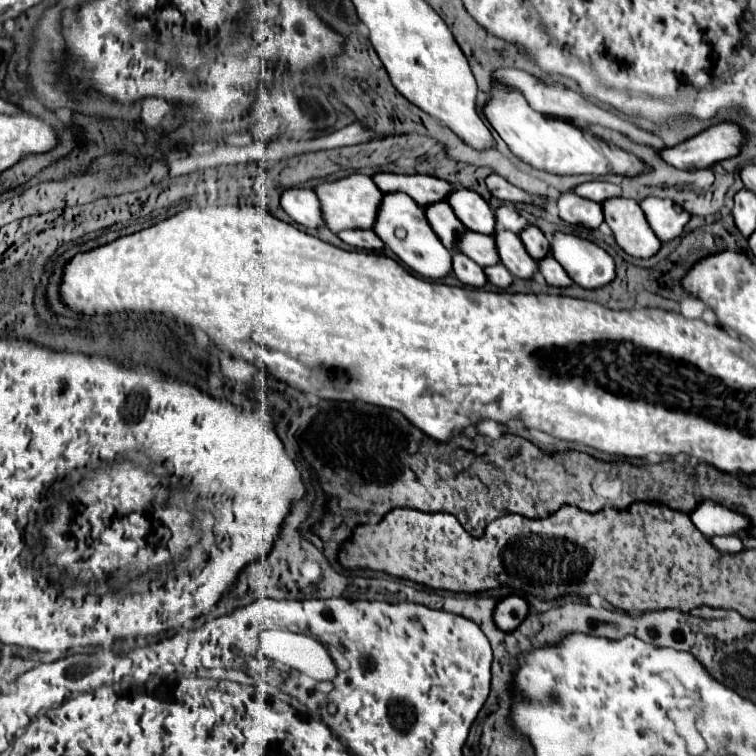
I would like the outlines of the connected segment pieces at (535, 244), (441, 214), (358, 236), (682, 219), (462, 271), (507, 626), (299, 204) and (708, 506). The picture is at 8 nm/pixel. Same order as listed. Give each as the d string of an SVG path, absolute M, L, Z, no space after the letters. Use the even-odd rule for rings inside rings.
M533 225L525 227L525 231L521 231L521 241L523 241L527 253L529 253L535 261L547 257L549 249L551 249L551 245L549 245L549 241L545 239L545 235L543 235L537 227L533 227Z
M447 201L445 203L435 203L433 207L425 207L425 215L427 215L429 225L437 233L437 237L441 239L441 243L449 251L455 251L457 243L459 243L459 237L467 231L467 227L457 219L451 205Z
M341 231L339 239L351 247L367 249L367 251L381 251L385 245L373 231Z
M649 197L641 201L641 209L661 243L669 243L683 233L683 227L691 219L691 215L681 209L677 203L669 199Z
M459 251L453 255L453 271L455 271L457 279L465 285L483 287L487 283L487 277L485 277L483 269L473 259L469 259L467 255L463 255Z
M511 595L511 597L505 597L503 601L499 601L495 607L495 613L493 613L495 623L503 631L517 629L527 615L529 615L529 603L527 603L527 599L517 597L517 595Z
M289 189L281 195L283 211L299 225L307 229L319 229L325 225L321 203L313 189Z
M703 501L691 513L691 521L707 537L725 535L725 533L741 535L749 527L749 521L743 515L739 515L723 505L717 505L713 501Z

